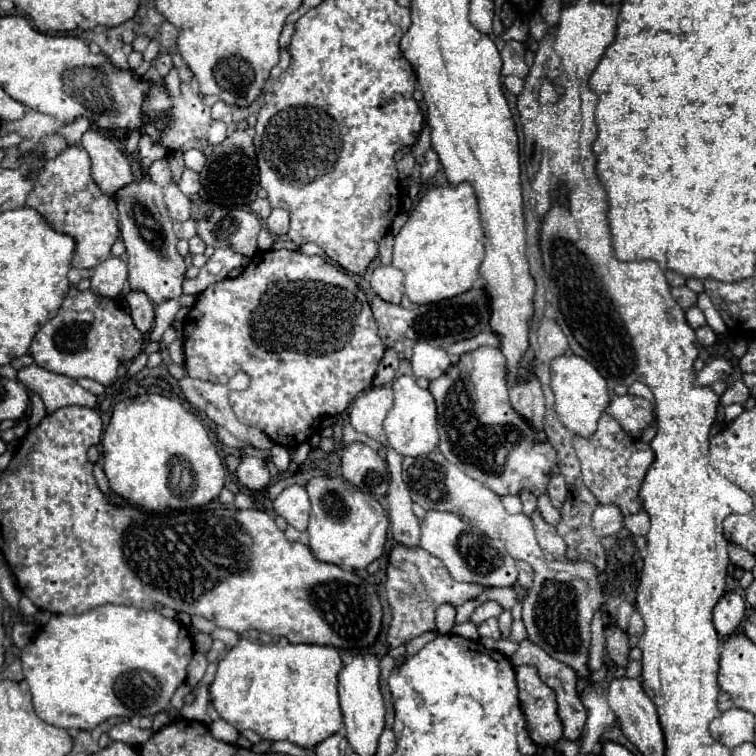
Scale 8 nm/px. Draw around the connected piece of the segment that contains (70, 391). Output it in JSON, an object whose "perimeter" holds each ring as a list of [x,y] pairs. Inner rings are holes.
{"perimeter":[[[30,364],[18,370],[18,382],[22,382],[28,390],[36,392],[46,406],[46,412],[54,412],[62,406],[96,406],[96,396],[84,390],[76,380],[48,372],[38,364]]]}

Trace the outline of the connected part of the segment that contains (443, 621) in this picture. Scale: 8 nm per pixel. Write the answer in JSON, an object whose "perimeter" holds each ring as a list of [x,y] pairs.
{"perimeter":[[[442,604],[438,610],[436,610],[436,626],[438,626],[438,632],[440,634],[448,634],[454,626],[454,616],[456,616],[456,610],[454,606],[450,604]]]}

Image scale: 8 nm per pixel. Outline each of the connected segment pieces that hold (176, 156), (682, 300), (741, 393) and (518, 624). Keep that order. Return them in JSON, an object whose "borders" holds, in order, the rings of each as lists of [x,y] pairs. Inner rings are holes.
{"borders":[[[[172,152],[168,156],[170,160],[170,168],[172,168],[172,174],[174,174],[174,180],[178,180],[182,176],[182,170],[184,170],[184,158],[182,158],[182,152]]],[[[686,286],[672,288],[672,298],[680,304],[680,308],[682,308],[682,310],[688,310],[690,306],[694,306],[694,304],[696,304],[696,294],[694,294],[690,288],[686,288]]],[[[736,380],[736,382],[732,382],[730,386],[728,386],[728,390],[720,396],[720,404],[722,406],[728,406],[728,404],[734,404],[734,402],[738,402],[738,404],[744,404],[746,400],[748,400],[748,386],[742,382],[742,380]]],[[[522,619],[514,621],[509,639],[513,642],[520,643],[522,640],[527,638],[528,634]]]]}

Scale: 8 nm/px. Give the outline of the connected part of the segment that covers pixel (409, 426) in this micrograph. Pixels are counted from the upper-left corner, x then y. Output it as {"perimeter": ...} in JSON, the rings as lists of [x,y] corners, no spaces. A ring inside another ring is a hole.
{"perimeter":[[[398,376],[392,382],[394,406],[384,420],[384,432],[388,438],[388,446],[394,448],[402,456],[424,456],[430,454],[438,446],[438,430],[436,430],[436,404],[428,390],[416,384],[414,376]]]}

